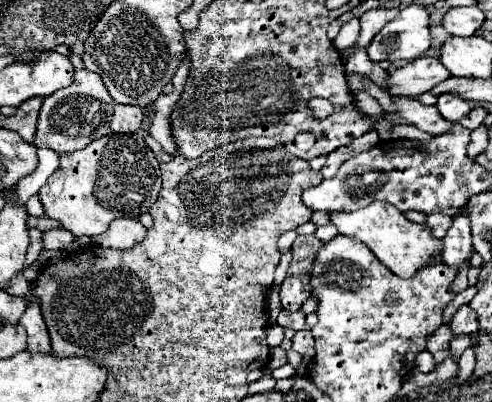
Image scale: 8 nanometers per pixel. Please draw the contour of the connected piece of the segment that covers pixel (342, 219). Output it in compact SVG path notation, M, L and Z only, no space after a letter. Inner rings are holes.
M375 201L357 211L329 213L329 221L341 235L363 241L379 261L383 261L395 275L403 279L411 277L419 267L427 265L431 255L439 255L439 239L429 233L429 227L405 219L405 215L387 201Z

